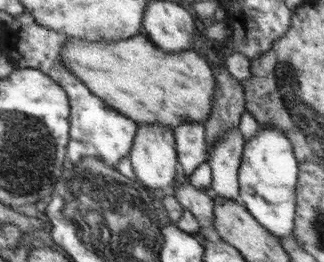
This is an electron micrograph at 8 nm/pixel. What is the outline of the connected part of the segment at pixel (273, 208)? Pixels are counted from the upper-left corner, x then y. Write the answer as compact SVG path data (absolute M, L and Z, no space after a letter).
M258 127L256 135L244 142L243 161L238 169L240 203L278 239L288 238L292 233L297 160L292 148L279 129Z

